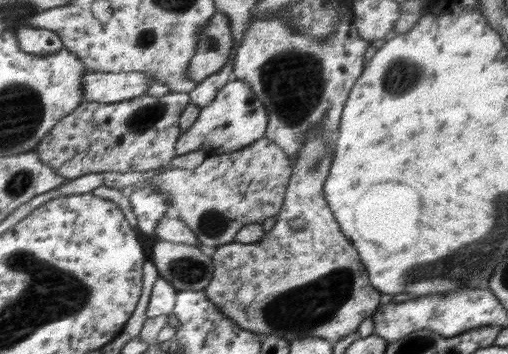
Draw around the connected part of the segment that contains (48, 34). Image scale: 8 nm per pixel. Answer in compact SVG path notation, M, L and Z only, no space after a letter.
M21 27L17 30L19 49L37 56L57 55L63 49L59 35L52 30L35 27Z

